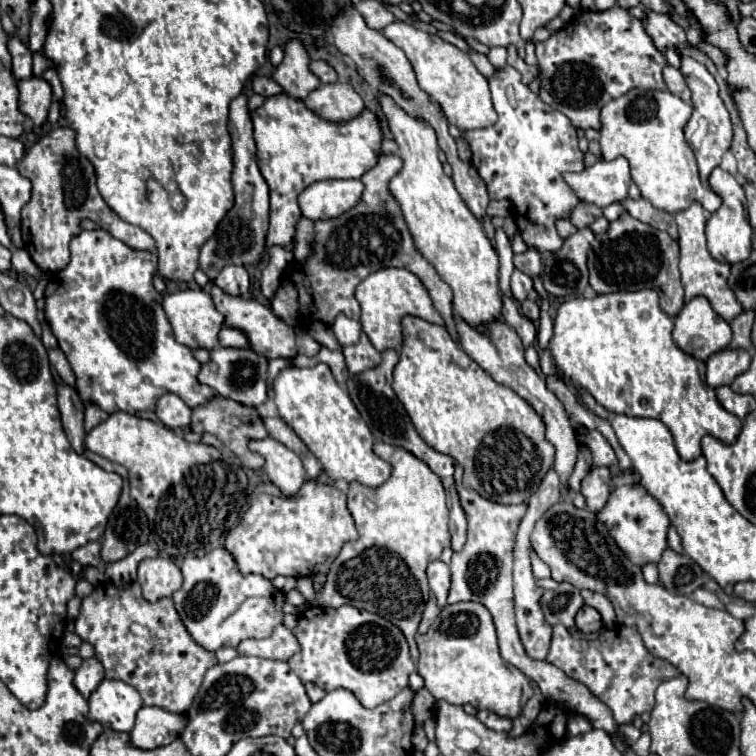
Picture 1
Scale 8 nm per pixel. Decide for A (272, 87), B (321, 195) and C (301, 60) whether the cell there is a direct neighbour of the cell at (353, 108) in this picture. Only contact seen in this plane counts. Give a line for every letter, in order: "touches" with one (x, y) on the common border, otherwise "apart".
A: apart
B: apart
C: touches (311, 91)

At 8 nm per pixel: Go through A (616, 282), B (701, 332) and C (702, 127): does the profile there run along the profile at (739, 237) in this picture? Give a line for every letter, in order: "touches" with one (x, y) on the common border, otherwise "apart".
A: apart
B: apart
C: touches (710, 174)

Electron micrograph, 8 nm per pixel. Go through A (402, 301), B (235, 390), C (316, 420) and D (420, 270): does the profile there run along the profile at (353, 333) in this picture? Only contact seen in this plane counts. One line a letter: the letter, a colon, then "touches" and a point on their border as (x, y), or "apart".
A: touches (360, 325)
B: apart
C: apart
D: touches (345, 316)

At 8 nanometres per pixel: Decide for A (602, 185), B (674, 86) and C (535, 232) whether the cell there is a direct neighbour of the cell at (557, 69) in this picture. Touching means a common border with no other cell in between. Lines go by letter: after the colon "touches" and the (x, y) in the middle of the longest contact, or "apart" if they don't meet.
A: apart
B: touches (662, 77)
C: touches (557, 110)

